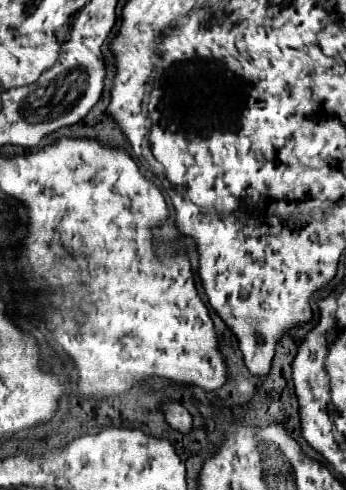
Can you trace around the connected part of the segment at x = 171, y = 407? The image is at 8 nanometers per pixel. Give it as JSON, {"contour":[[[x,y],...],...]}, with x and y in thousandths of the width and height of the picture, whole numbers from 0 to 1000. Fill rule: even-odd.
{"contour":[[[483,820],[477,829],[477,853],[483,853],[483,865],[529,886],[546,886],[552,882],[552,865],[558,865],[558,853],[552,845],[512,820]]]}

